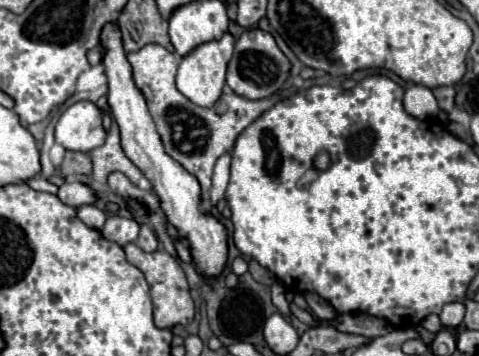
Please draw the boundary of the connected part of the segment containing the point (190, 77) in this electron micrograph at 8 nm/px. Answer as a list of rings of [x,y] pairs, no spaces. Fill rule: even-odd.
[[[226,32],[220,40],[212,40],[212,42],[204,42],[200,46],[196,46],[190,54],[186,54],[180,62],[178,68],[178,76],[176,76],[176,86],[178,90],[194,104],[210,108],[216,104],[216,100],[222,94],[224,88],[224,78],[226,78],[226,66],[228,66],[228,58],[232,56],[234,50],[234,36],[230,32]]]

